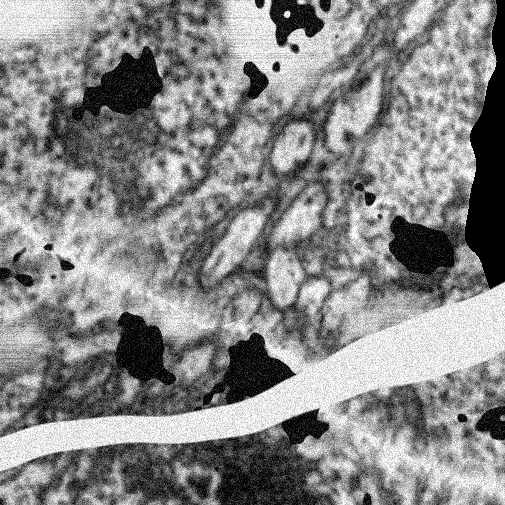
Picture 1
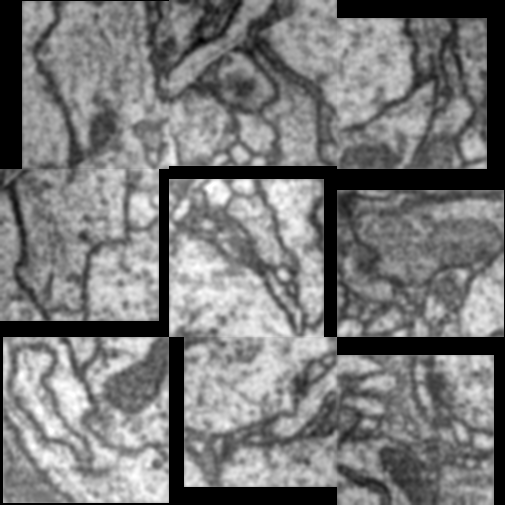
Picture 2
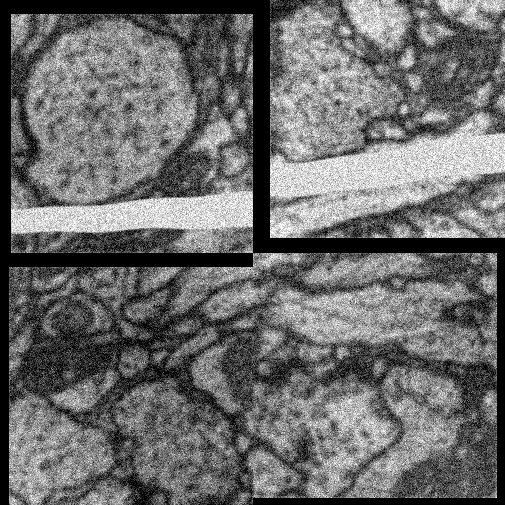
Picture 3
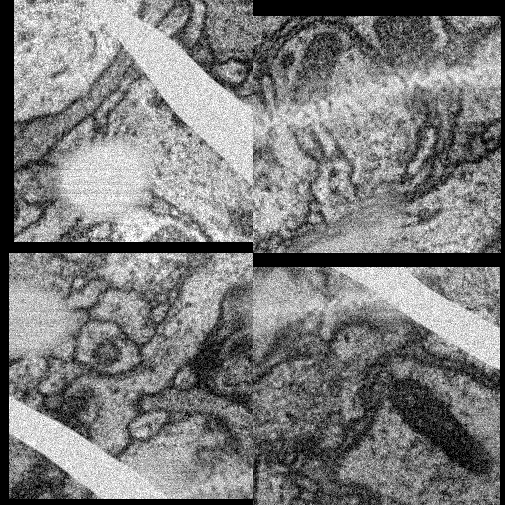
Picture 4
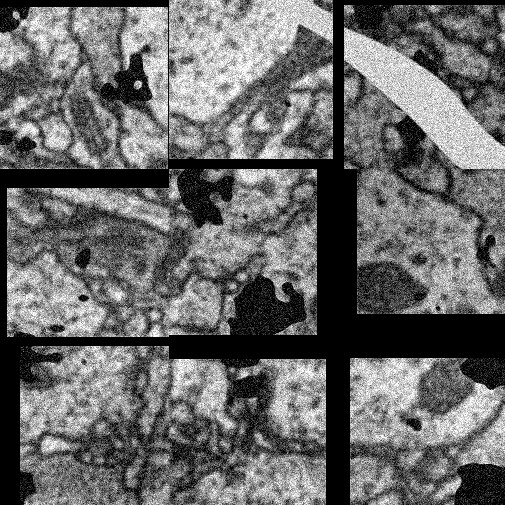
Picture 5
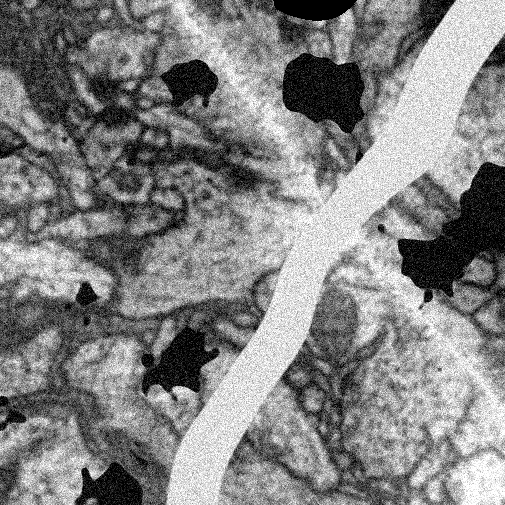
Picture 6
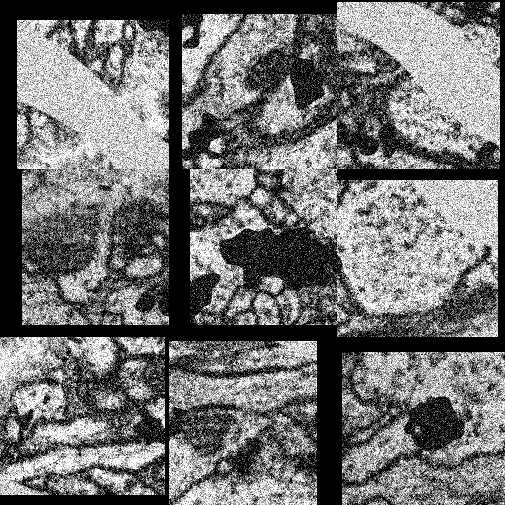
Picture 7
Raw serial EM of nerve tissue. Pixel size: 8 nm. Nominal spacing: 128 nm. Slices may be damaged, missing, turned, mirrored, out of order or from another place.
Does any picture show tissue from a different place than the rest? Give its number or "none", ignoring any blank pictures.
1

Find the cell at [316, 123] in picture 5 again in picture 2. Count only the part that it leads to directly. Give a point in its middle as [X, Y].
[201, 125]

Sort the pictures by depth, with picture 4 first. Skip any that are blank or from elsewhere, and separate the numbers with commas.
4, 6, 3, 7, 2, 5

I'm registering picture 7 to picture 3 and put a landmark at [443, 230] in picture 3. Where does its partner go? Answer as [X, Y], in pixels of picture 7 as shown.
[93, 477]

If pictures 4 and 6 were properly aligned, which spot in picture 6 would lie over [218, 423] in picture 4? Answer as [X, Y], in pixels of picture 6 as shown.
[34, 251]

